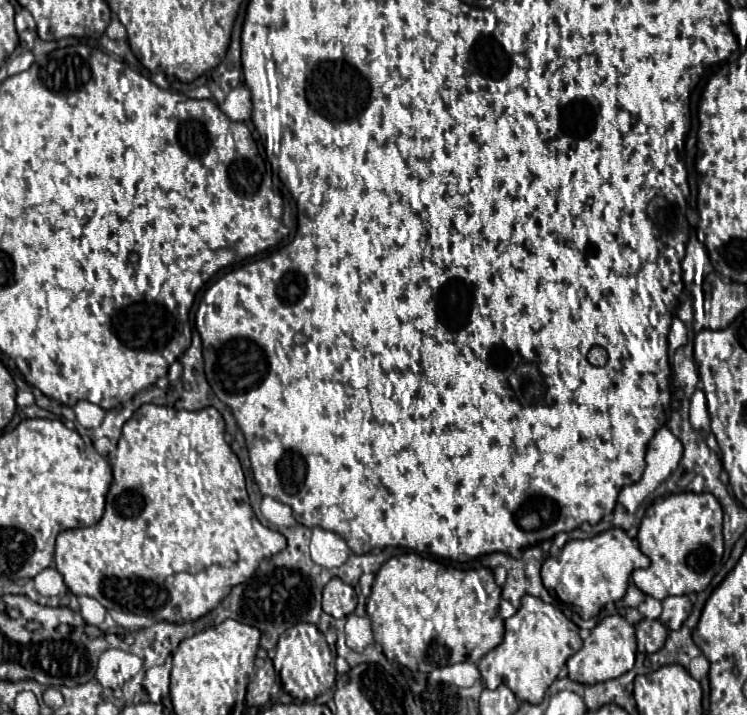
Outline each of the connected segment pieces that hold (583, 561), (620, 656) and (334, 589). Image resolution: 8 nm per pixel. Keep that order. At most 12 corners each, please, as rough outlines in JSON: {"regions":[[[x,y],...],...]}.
{"regions":[[[623,529],[569,541],[541,567],[581,619],[649,567]],[[605,617],[569,657],[569,679],[595,685],[633,669],[635,629]],[[333,577],[325,585],[323,611],[345,619],[355,611],[355,589]]]}

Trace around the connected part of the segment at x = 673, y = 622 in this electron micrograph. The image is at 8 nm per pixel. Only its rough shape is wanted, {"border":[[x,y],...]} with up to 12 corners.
{"border":[[687,595],[667,597],[659,621],[679,629],[691,613]]}

